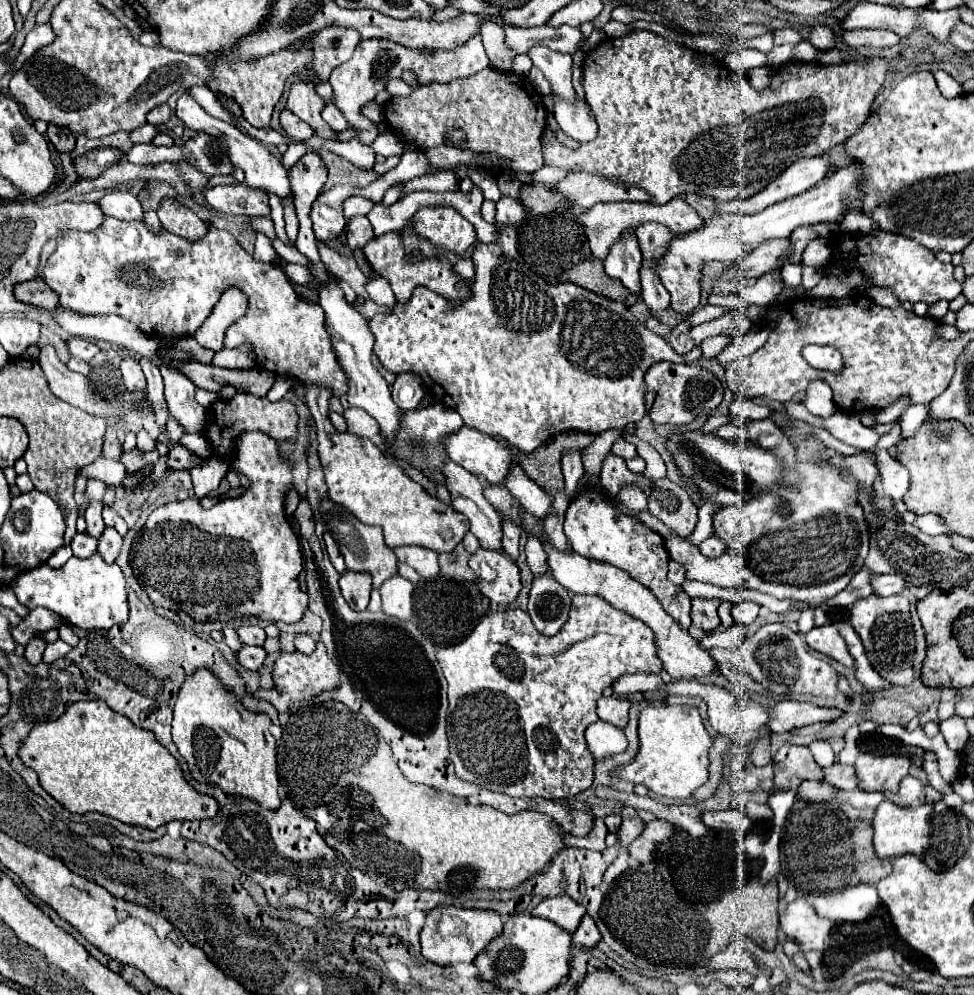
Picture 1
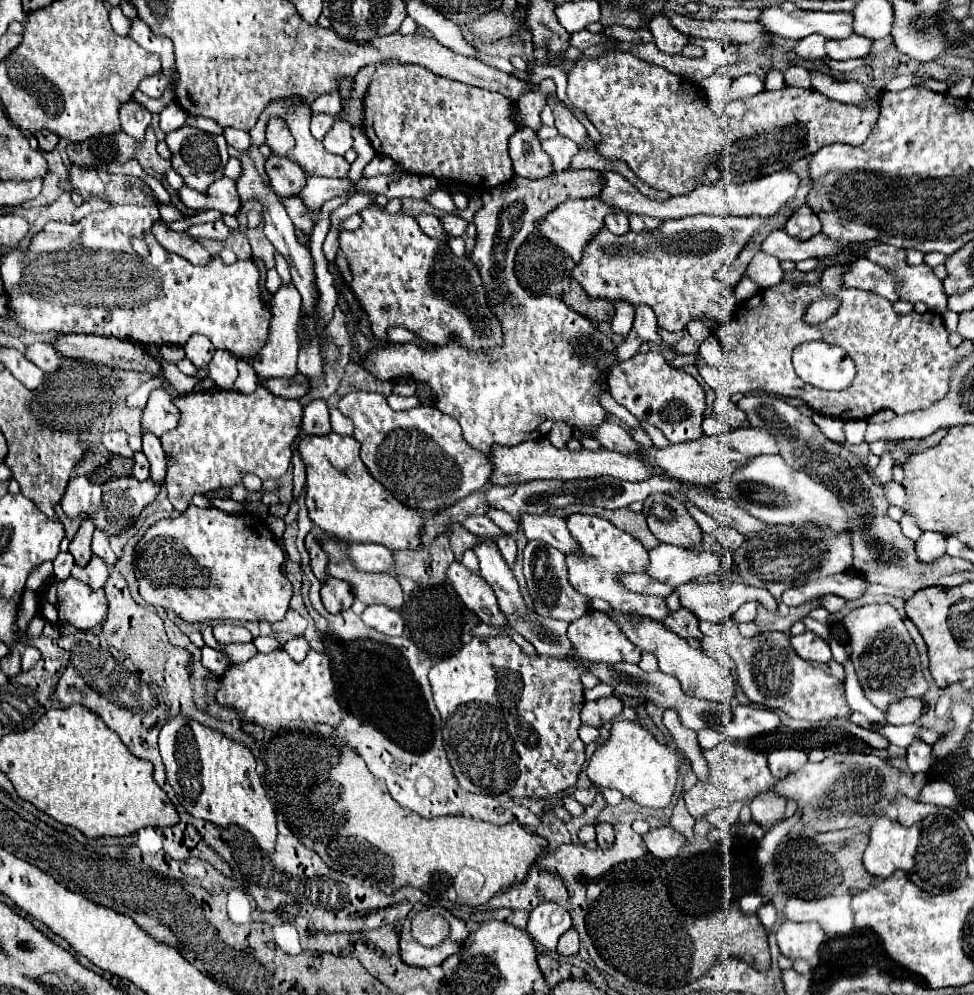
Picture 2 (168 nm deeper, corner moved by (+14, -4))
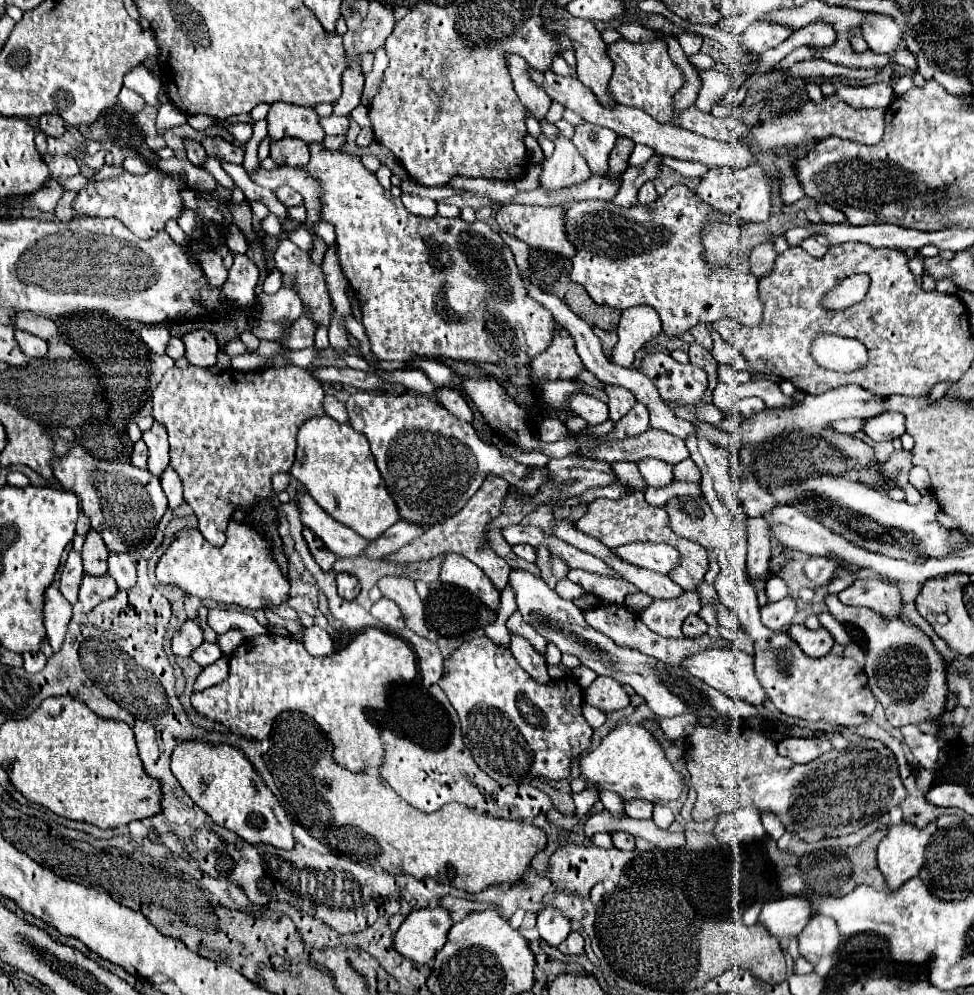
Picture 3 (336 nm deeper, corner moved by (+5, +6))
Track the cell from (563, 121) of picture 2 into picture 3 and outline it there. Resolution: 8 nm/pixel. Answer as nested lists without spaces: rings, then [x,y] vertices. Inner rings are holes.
[[[589,122],[577,126],[573,144],[579,150],[579,154],[585,158],[593,176],[607,174],[609,154],[615,146],[615,138],[617,138],[617,134],[603,126],[595,126]]]

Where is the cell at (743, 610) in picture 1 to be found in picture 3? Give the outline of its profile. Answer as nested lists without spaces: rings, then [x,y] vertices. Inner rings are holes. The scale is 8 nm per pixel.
[[[771,576],[771,578],[767,580],[765,594],[767,594],[769,602],[777,602],[777,600],[783,600],[783,598],[789,594],[789,586],[785,584],[785,580],[781,580],[781,578],[777,578],[777,576]]]

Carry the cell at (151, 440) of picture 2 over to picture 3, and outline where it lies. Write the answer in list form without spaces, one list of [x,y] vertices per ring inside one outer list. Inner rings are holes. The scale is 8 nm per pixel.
[[[167,468],[163,472],[161,486],[163,486],[163,492],[169,498],[169,508],[177,510],[183,504],[183,486],[181,486],[181,480],[179,480],[177,472],[173,472],[173,468]]]

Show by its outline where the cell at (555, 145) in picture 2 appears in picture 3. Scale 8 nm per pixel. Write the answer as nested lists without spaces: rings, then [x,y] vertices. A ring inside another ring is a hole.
[[[559,136],[555,140],[555,152],[543,162],[543,172],[539,176],[539,186],[547,192],[563,190],[581,184],[591,178],[585,160],[579,156],[571,140]]]

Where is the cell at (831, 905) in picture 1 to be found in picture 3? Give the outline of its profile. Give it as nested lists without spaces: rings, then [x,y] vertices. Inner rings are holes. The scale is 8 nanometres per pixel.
[[[791,896],[781,898],[775,902],[767,902],[761,908],[759,924],[767,928],[771,936],[775,936],[779,942],[795,938],[803,926],[807,926],[807,920],[815,912],[815,902],[805,900],[803,896]]]

